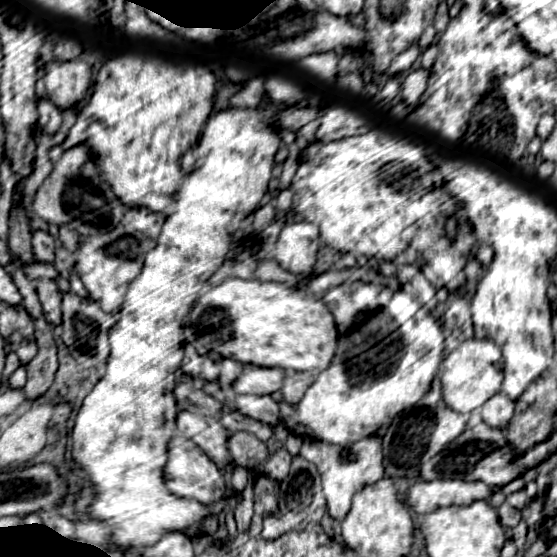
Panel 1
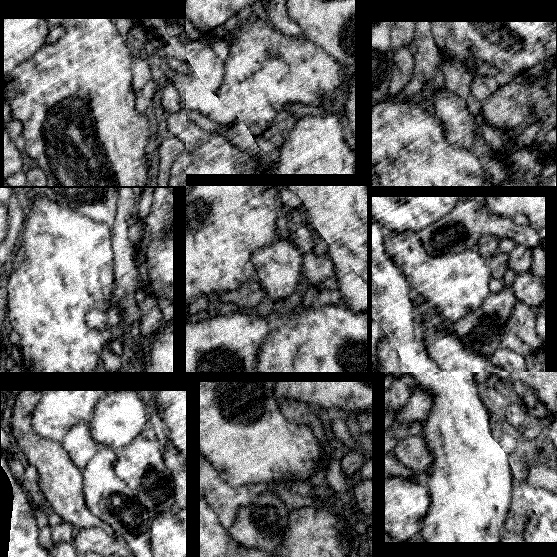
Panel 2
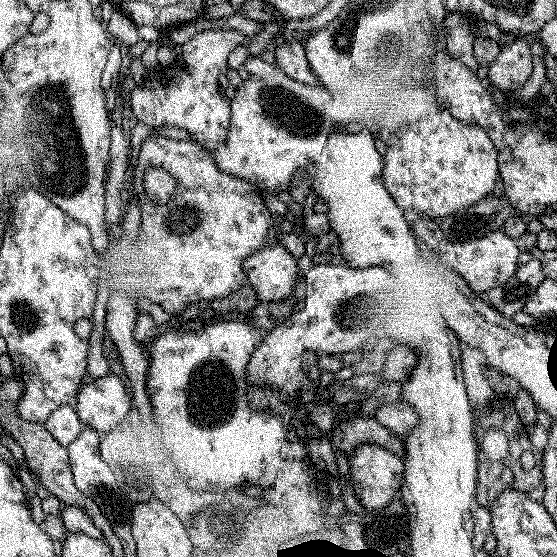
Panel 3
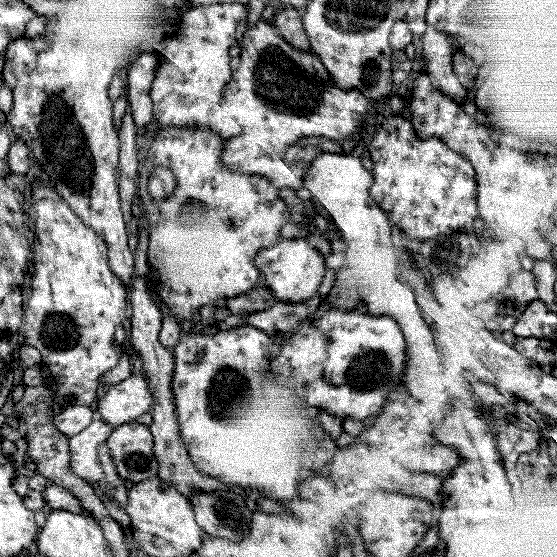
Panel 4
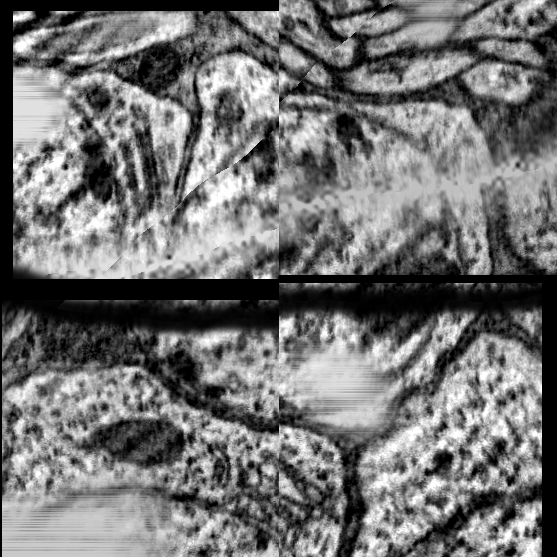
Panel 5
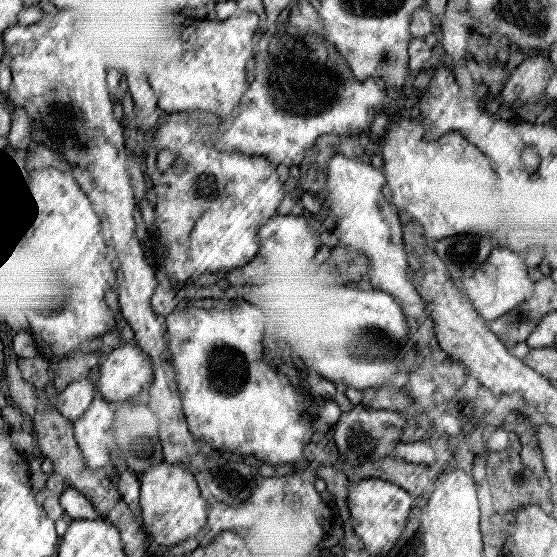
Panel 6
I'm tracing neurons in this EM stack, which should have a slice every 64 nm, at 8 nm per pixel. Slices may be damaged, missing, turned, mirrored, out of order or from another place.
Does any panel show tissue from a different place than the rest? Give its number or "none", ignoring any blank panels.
5

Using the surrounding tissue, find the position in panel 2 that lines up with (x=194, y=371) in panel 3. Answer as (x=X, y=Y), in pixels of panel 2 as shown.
(x=208, y=359)

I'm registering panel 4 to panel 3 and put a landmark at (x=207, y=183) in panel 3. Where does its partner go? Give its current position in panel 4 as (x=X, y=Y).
(x=214, y=178)

